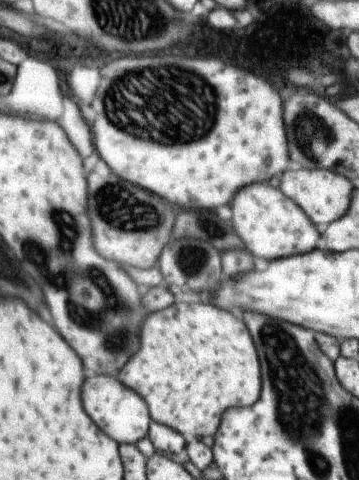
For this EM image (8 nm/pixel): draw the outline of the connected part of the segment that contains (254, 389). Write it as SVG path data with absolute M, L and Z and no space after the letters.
M191 295L176 297L171 306L155 314L151 312L149 318L145 318L145 326L141 326L140 349L115 377L131 390L137 390L137 394L149 402L153 422L173 427L185 438L212 436L228 409L252 405L260 396L259 359L249 332L243 319L235 318L226 310Z

